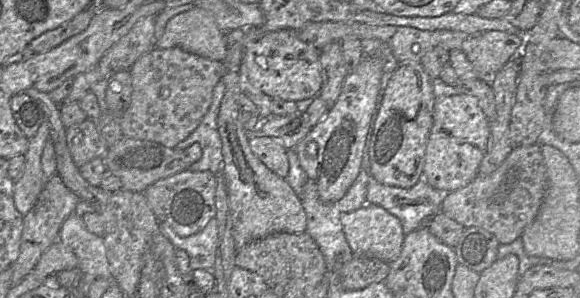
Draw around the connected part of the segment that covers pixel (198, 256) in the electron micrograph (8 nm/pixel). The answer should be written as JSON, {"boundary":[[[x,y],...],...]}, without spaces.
{"boundary":[[[216,217],[209,220],[199,232],[189,235],[179,235],[171,225],[158,221],[161,232],[175,248],[184,249],[190,258],[190,267],[212,270],[214,267],[218,242],[218,222]]]}

